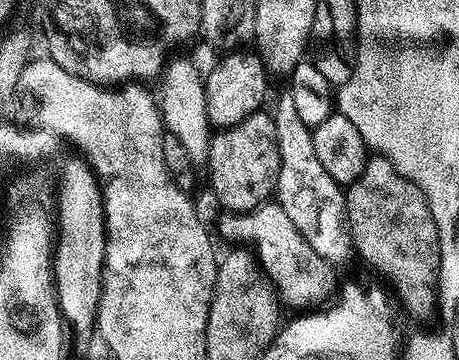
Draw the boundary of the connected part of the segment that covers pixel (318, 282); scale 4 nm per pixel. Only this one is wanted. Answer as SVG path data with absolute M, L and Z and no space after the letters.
M266 203L249 213L225 211L220 215L222 217L217 221L217 229L221 232L222 239L234 241L232 244L237 247L249 247L253 244L252 252L269 285L272 286L276 300L286 310L309 311L326 300L324 297L332 291L333 283L337 279L333 274L334 266L327 258L319 255L311 247L311 243L303 239L303 235L299 235L295 223L291 223L291 218L287 216L287 211L283 211L281 205Z

